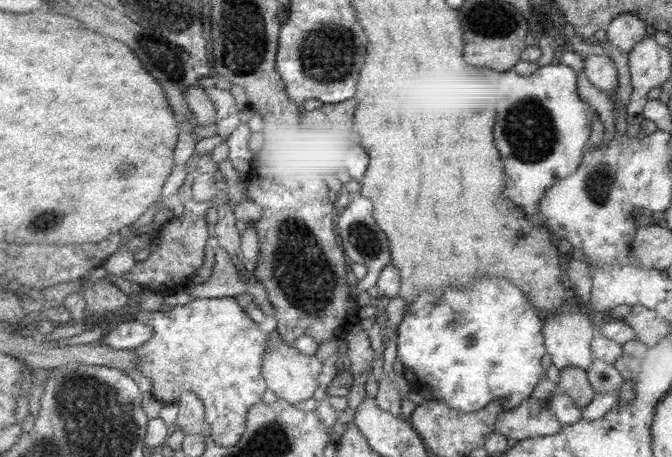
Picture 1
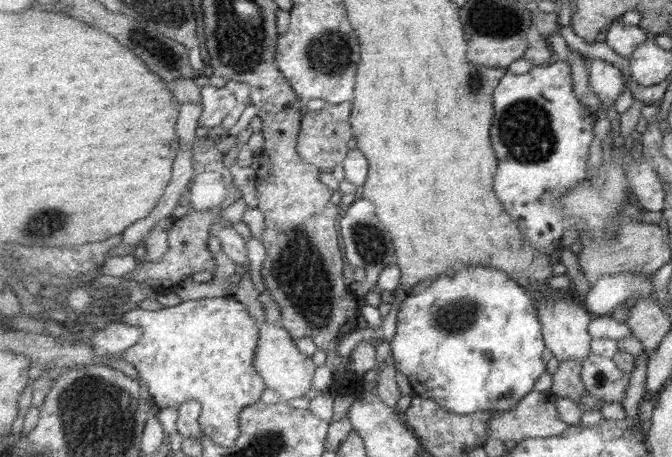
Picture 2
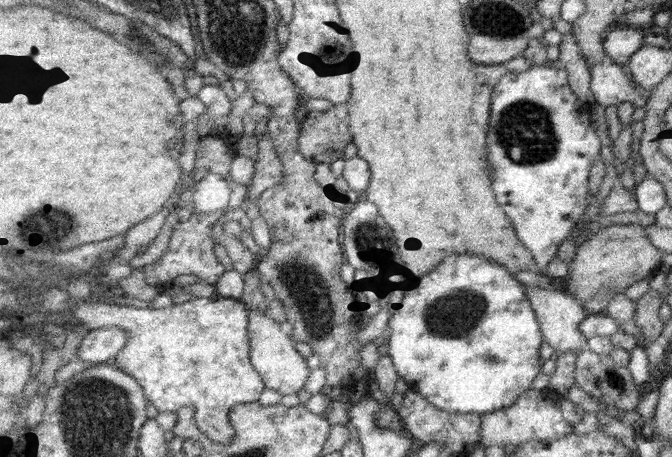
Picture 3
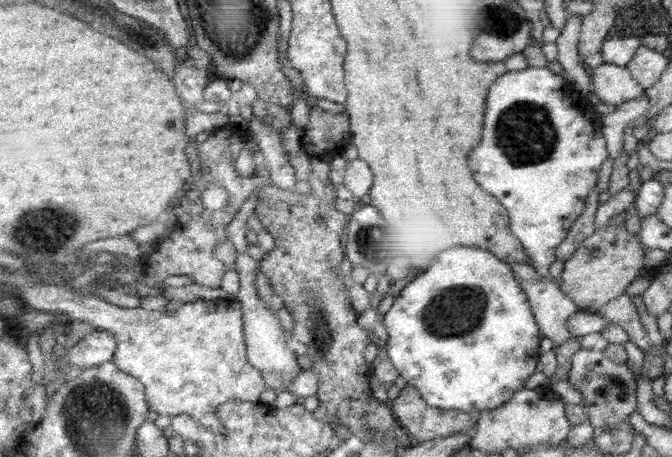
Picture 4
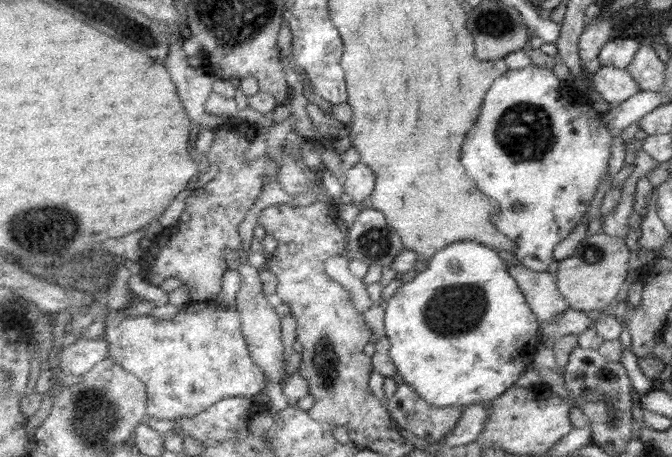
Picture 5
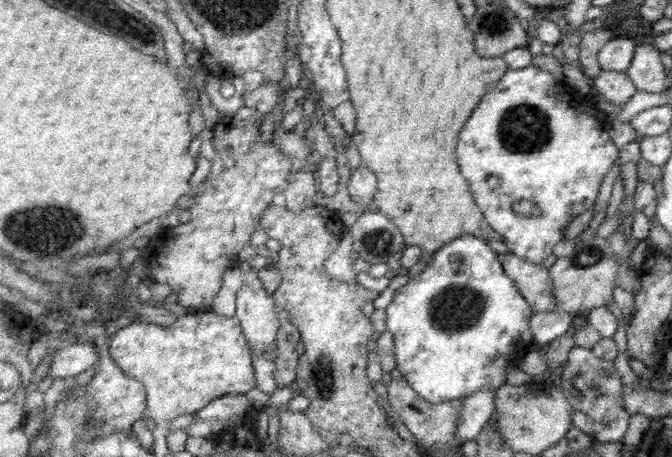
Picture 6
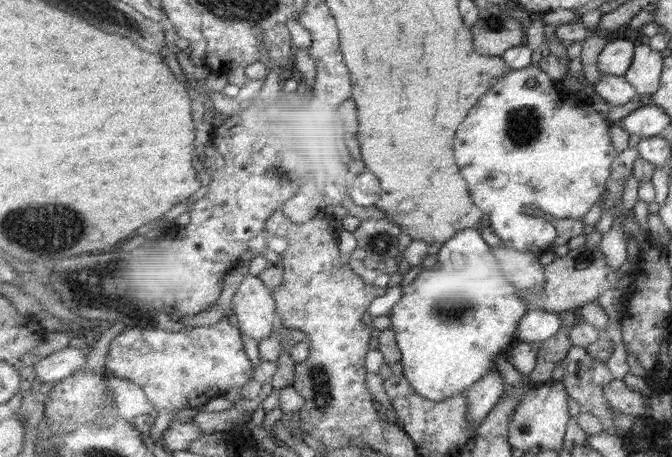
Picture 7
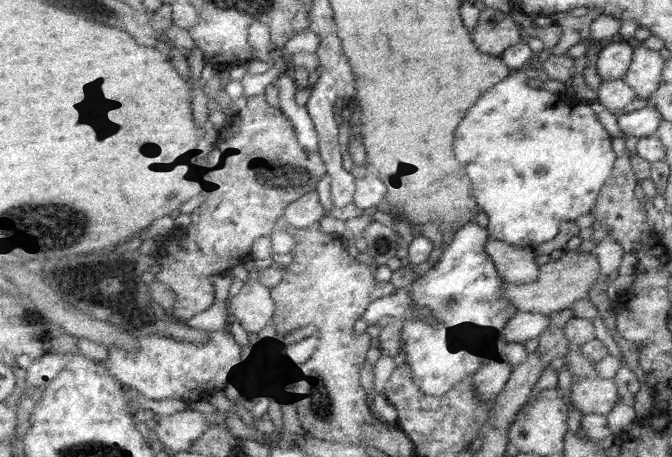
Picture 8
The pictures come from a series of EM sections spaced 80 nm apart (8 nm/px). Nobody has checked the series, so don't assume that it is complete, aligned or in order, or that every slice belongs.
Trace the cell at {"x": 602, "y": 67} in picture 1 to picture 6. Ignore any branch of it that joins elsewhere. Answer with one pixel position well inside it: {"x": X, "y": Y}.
{"x": 617, "y": 87}

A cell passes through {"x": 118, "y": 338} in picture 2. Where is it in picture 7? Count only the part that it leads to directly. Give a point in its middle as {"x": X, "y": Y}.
{"x": 54, "y": 369}

